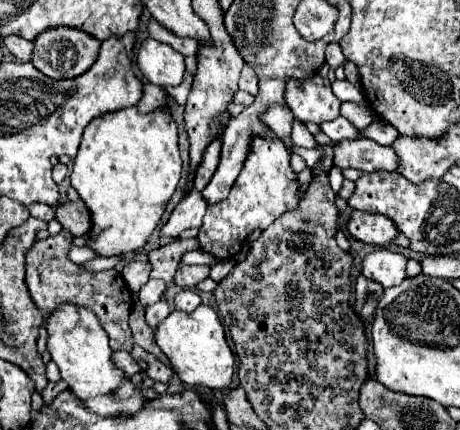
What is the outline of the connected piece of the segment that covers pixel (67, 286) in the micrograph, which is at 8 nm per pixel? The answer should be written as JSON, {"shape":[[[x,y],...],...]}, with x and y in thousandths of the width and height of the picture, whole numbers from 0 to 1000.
{"shape":[[[135,535],[122,549],[104,549],[100,558],[83,558],[61,586],[57,586],[57,665],[65,679],[65,693],[87,716],[96,735],[104,735],[122,712],[130,707],[165,707],[200,721],[217,753],[235,767],[243,781],[243,800],[257,800],[261,814],[287,814],[291,791],[278,758],[278,735],[287,716],[287,684],[278,665],[270,660],[265,642],[252,628],[226,628],[226,633],[187,633],[178,619],[148,605],[148,581],[157,572],[157,544],[148,535]]]}

